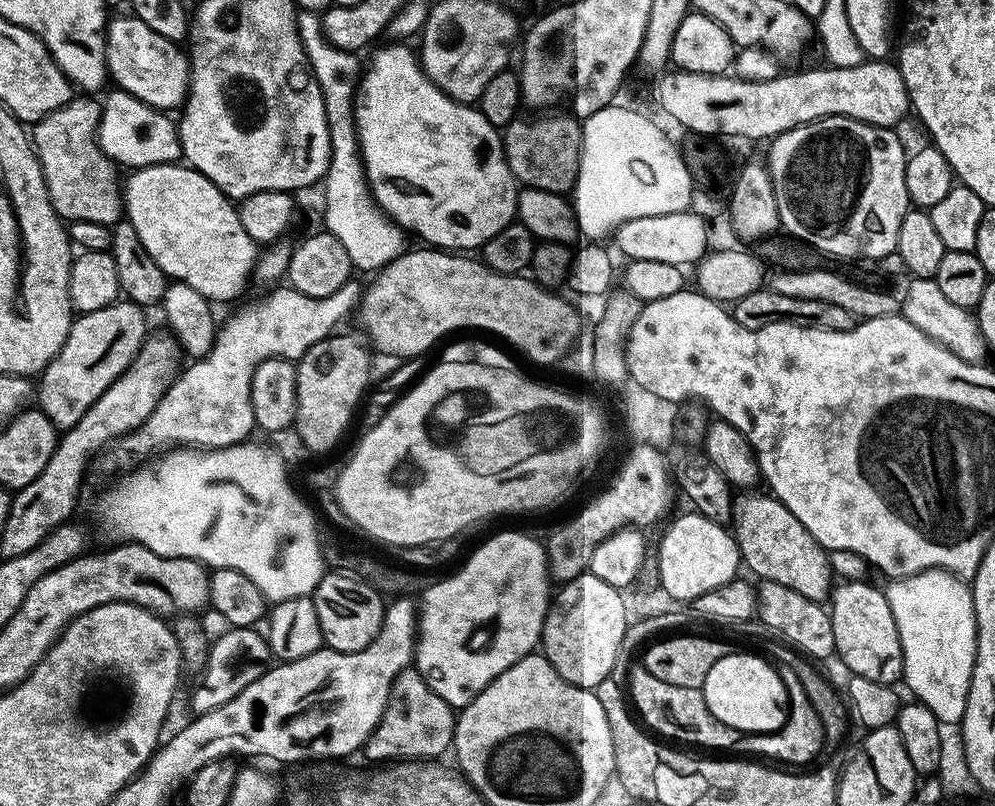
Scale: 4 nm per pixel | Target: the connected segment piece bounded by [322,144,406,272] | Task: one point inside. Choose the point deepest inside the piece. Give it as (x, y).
(372, 240)

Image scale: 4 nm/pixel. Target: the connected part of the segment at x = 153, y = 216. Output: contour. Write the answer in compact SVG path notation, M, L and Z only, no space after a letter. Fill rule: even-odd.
M184 162L146 166L129 171L127 175L128 181L122 184L122 208L126 213L126 219L134 226L134 230L138 230L138 238L142 238L142 246L146 246L146 250L150 250L150 258L154 258L154 262L158 262L158 266L163 270L165 276L198 290L198 294L205 296L209 302L234 299L243 288L244 283L250 280L258 259L258 245L250 238L250 234L246 234L246 226L242 226L237 205L229 200L222 190L218 190L218 186L214 186L214 182L210 182L210 178L206 178L197 168Z

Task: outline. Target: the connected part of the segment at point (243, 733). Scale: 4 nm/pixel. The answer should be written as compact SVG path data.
M408 598L393 599L385 607L380 635L374 638L374 642L370 642L370 646L366 646L362 650L357 652L335 652L333 648L325 646L319 652L310 654L306 658L277 663L275 665L277 668L269 667L254 682L250 682L250 686L246 686L246 690L242 690L242 694L238 694L230 702L226 702L220 708L210 710L206 714L192 718L192 721L168 745L165 743L153 755L152 758L156 761L156 764L160 764L160 768L152 768L152 772L164 772L164 776L168 776L168 768L184 768L184 772L188 772L193 777L200 771L201 764L209 760L222 760L236 754L232 752L241 752L244 756L269 756L272 760L280 760L276 762L284 766L296 766L301 762L327 761L329 758L348 758L351 757L351 752L359 753L365 742L367 742L368 736L376 729L382 718L384 707L388 705L388 695L392 689L392 683L396 681L400 672L405 671L413 663L414 649L418 639L418 608L417 605L412 604L415 603Z

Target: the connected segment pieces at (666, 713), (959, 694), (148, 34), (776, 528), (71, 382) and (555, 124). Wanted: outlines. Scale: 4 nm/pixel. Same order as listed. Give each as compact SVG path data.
M641 671L639 675L640 684L634 685L632 692L630 688L630 700L635 707L636 704L640 707L645 720L643 723L653 733L661 732L656 734L661 737L669 736L664 737L669 741L681 740L684 744L701 744L704 748L731 749L736 741L741 739L742 733L738 729L726 726L721 720L714 718L714 714L710 714L710 706L706 706L706 698L701 689L670 686L670 682L658 682L654 674L645 671Z
M943 570L918 572L915 576L893 579L889 584L892 585L886 588L886 595L890 602L890 610L894 614L894 622L898 626L898 638L900 639L902 654L904 655L903 683L908 683L909 690L916 695L913 697L915 697L919 703L925 704L925 706L934 713L941 725L959 725L964 719L964 711L968 705L968 685L972 682L972 668L976 664L976 615L974 614L974 606L972 605L972 589L965 581L961 580L959 576L953 576L952 573Z
M125 14L117 20L109 19L106 24L106 59L111 79L117 80L119 87L138 98L144 104L161 110L179 109L183 105L190 83L190 60L187 55L180 53L181 45L175 40L162 38L162 34L154 34L146 22L136 16Z
M744 490L737 493L729 517L743 565L748 566L760 580L776 581L797 590L803 597L823 601L834 586L832 568L828 565L829 553L787 506L770 494L758 495L755 492Z
M124 298L115 304L107 304L102 310L85 312L73 319L66 342L39 377L39 407L57 429L74 427L82 414L86 414L98 397L132 365L146 339L144 331L148 324L144 321L144 312L141 305Z
M552 110L547 114L532 114L536 116L521 115L519 118L511 120L507 128L503 129L502 132L502 139L504 141L504 156L508 160L508 165L510 166L510 170L512 171L513 176L516 177L517 181L519 181L521 185L527 186L529 188L537 188L538 190L550 190L551 192L568 194L571 193L573 189L575 189L576 179L578 178L578 170L580 169L580 134L582 131L582 124L581 121L577 119L577 117L569 114L567 111L564 111L565 113L556 111L560 110Z

